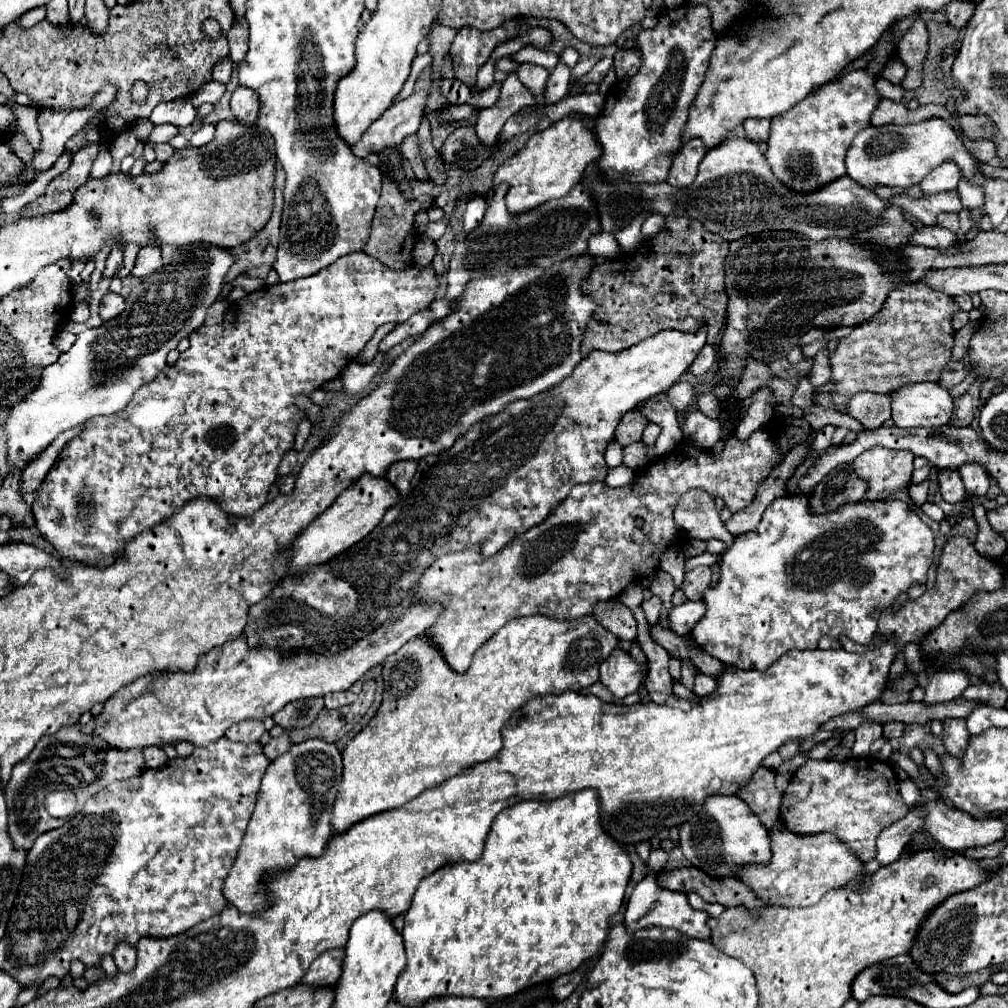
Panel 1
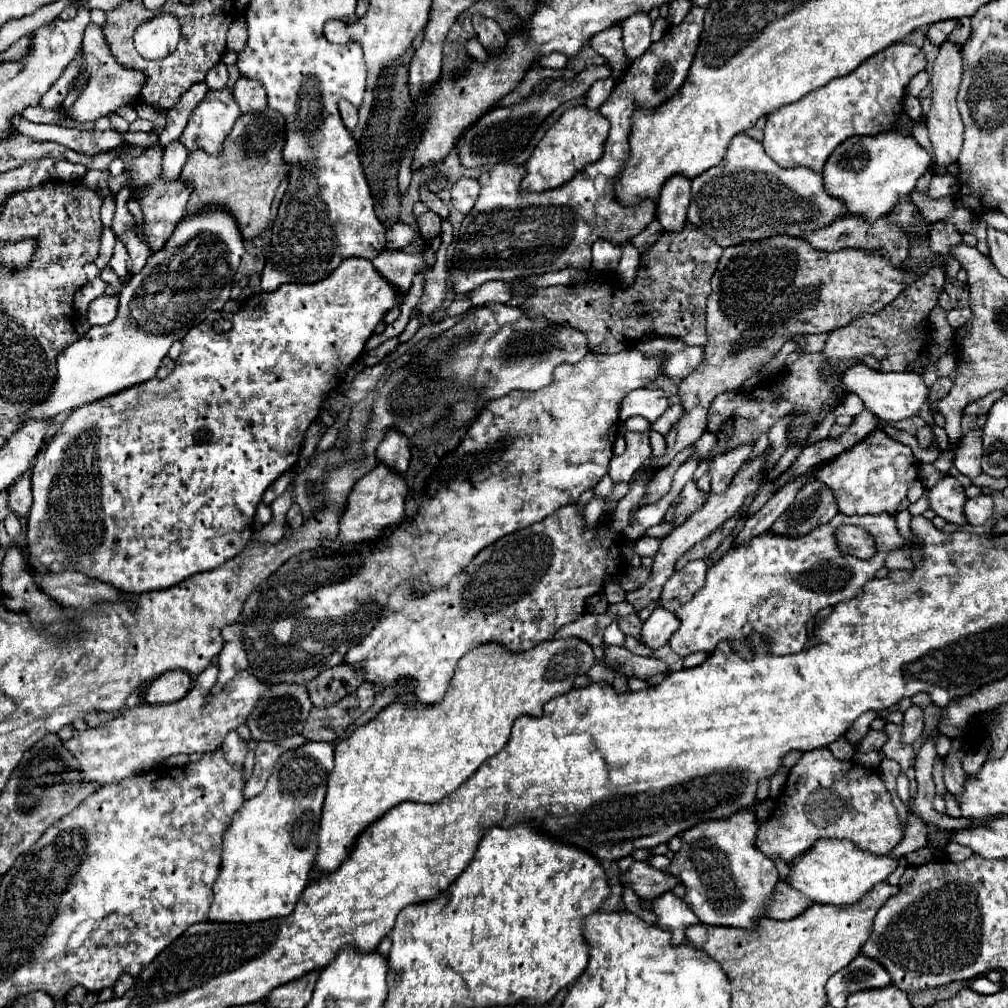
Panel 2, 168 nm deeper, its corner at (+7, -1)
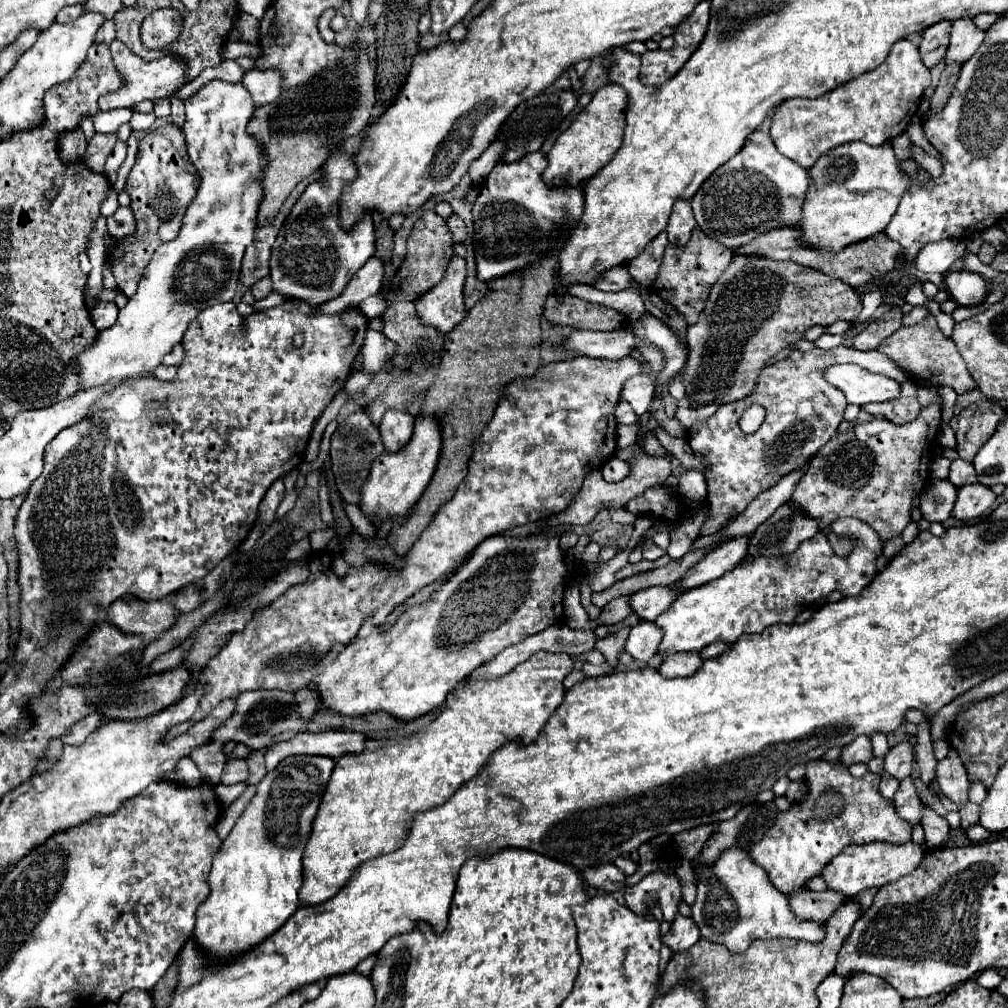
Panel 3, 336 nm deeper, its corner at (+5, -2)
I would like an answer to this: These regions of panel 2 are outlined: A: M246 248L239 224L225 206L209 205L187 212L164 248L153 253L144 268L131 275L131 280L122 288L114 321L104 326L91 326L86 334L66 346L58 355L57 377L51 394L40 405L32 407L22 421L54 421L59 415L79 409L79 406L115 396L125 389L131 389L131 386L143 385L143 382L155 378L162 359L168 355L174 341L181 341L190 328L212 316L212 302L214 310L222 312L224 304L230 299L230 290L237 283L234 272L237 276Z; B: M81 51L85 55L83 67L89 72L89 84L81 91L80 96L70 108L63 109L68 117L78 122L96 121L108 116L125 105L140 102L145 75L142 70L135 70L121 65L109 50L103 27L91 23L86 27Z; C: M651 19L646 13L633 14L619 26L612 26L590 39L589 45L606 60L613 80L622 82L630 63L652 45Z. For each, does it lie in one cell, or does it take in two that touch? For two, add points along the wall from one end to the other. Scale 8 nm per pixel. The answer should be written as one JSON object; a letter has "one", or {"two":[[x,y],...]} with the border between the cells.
{"A":"one","B":"one","C":{"two":[[621,24],[623,49],[630,61]]}}

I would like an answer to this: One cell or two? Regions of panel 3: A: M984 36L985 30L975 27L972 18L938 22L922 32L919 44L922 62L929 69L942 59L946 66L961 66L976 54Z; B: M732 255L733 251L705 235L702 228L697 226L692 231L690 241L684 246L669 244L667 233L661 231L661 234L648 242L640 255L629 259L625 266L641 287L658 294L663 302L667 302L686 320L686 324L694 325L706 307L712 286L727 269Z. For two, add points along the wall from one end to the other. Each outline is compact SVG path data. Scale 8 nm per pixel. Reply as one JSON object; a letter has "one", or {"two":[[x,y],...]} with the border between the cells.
{"A":{"two":[[953,22],[949,41],[943,59]]},"B":{"two":[[668,243],[665,246],[657,272],[648,289]]}}

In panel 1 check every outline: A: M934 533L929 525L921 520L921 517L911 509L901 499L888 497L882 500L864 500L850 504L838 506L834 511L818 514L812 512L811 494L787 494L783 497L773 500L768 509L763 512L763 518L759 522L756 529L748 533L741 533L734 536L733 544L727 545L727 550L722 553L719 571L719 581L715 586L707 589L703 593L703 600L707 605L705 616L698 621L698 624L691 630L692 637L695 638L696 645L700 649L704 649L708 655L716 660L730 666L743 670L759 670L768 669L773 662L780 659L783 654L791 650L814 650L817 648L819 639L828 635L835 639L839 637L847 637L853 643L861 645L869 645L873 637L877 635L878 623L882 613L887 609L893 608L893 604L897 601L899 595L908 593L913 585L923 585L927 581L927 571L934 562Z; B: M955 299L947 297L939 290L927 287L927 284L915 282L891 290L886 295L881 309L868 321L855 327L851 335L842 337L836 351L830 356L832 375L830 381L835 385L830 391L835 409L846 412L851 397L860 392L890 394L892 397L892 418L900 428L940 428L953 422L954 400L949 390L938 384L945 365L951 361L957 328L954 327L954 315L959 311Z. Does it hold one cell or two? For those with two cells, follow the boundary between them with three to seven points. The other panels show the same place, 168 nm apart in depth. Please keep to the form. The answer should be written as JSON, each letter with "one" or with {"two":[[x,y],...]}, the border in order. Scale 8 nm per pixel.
{"A":"one","B":{"two":[[937,382],[929,380],[908,382],[889,393]]}}

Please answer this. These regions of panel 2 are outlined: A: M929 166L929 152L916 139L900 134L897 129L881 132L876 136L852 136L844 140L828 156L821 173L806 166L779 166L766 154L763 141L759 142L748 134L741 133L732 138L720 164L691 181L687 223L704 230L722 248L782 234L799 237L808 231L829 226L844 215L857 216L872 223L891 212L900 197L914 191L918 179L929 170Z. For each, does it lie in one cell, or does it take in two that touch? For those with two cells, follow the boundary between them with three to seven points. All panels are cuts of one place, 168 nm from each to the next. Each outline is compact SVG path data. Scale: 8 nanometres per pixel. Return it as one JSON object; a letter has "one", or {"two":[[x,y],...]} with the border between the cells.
{"A":{"two":[[821,173],[823,188],[844,204],[846,214]]}}

